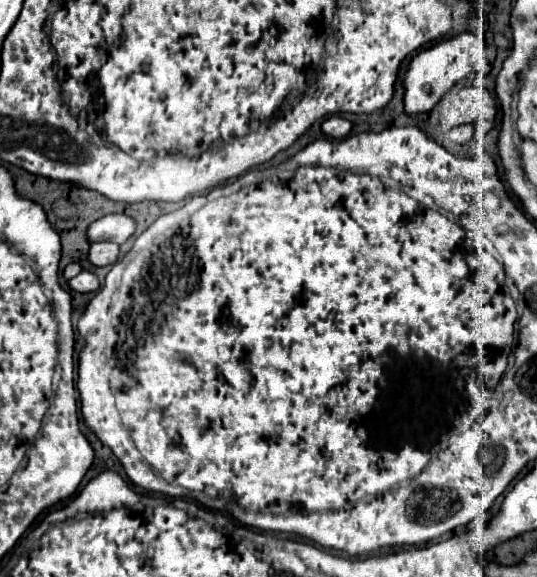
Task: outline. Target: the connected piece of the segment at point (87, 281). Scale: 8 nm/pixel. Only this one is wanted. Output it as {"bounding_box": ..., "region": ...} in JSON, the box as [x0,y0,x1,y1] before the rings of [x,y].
{"bounding_box":[68,271,100,293],"region":[[[82,271],[80,275],[76,275],[74,279],[68,281],[68,285],[74,289],[74,291],[80,291],[80,293],[90,293],[90,291],[96,291],[100,287],[100,281],[94,273],[90,271]]]}

